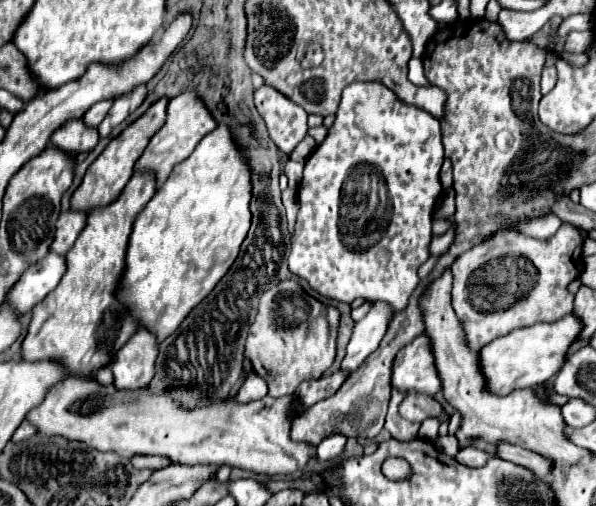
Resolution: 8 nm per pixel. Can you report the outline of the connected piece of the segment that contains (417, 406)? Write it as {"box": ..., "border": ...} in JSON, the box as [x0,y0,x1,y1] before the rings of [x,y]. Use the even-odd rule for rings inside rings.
{"box":[400,396,450,424],"border":[[[406,396],[400,402],[400,416],[418,424],[422,424],[428,418],[436,418],[438,422],[450,420],[450,414],[432,396]]]}

